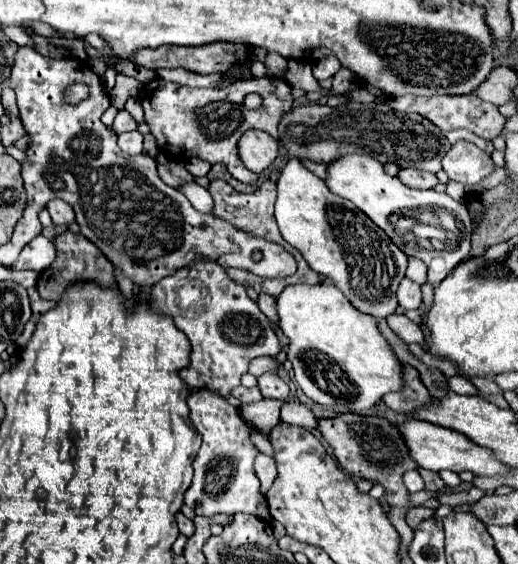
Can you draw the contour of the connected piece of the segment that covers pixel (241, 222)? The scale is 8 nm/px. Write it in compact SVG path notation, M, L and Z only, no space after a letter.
M267 179L261 183L261 187L255 191L255 193L239 193L235 191L229 183L225 181L213 181L209 183L207 191L211 193L213 197L213 213L217 217L223 217L225 221L231 221L233 225L237 225L239 229L247 229L247 231L255 231L257 237L263 237L263 239L269 239L269 241L275 241L279 243L281 239L281 233L277 229L277 223L275 223L275 217L273 217L273 205L275 205L275 199L277 199L277 183Z

